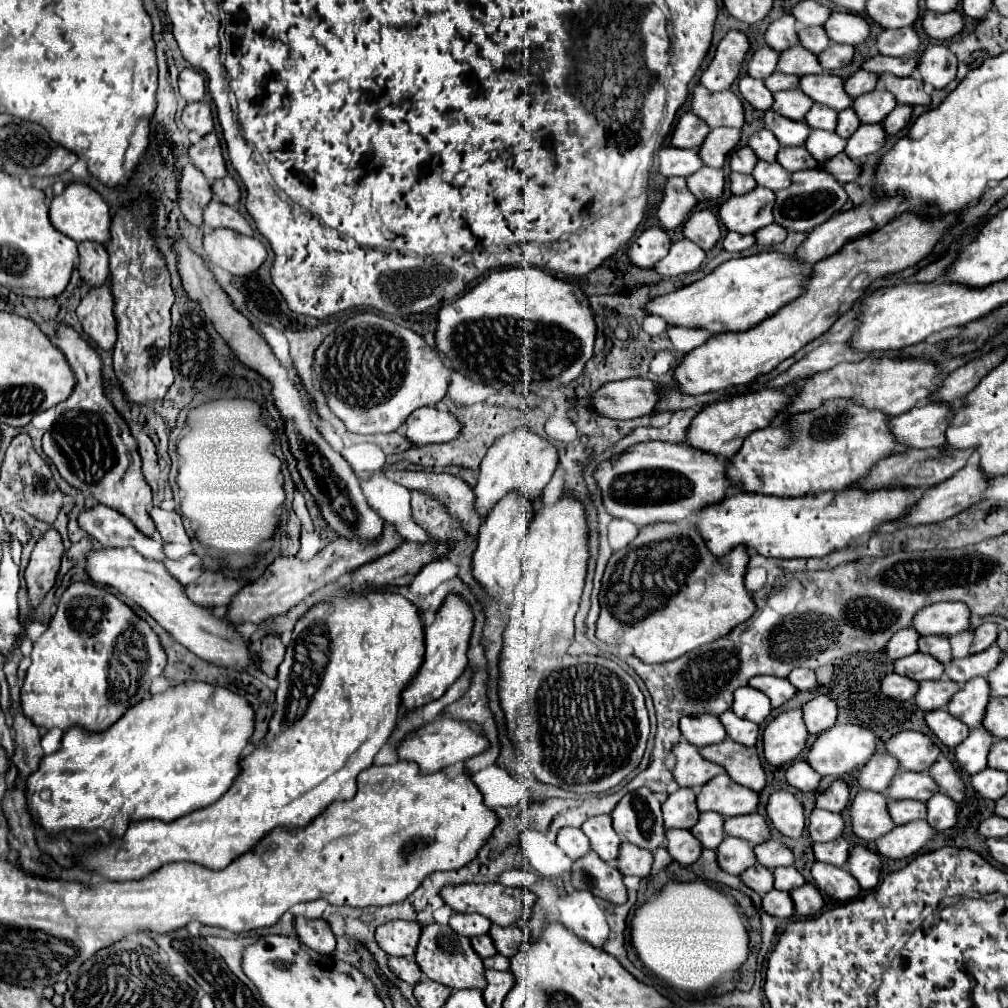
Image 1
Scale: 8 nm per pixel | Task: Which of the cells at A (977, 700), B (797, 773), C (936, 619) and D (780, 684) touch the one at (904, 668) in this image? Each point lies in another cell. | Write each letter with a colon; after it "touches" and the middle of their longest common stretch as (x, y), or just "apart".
A: apart
B: apart
C: apart
D: apart

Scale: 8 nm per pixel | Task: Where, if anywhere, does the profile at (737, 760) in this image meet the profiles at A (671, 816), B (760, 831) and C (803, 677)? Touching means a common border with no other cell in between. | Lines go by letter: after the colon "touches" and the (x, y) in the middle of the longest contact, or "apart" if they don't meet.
A: apart
B: apart
C: apart

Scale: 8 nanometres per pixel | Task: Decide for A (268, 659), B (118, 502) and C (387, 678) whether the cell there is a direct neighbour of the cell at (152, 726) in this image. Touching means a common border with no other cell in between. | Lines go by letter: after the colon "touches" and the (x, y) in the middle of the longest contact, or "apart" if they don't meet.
A: apart
B: apart
C: touches (186, 813)

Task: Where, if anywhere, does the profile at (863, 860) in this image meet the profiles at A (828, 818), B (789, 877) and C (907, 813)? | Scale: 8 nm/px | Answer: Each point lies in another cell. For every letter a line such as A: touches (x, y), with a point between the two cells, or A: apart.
A: apart
B: apart
C: apart

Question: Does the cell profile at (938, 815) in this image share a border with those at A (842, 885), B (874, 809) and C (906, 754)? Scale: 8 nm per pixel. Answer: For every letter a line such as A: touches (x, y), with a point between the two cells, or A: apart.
A: apart
B: apart
C: apart

